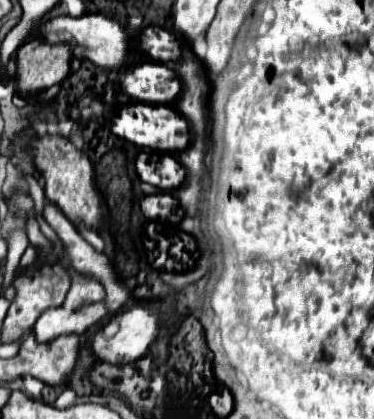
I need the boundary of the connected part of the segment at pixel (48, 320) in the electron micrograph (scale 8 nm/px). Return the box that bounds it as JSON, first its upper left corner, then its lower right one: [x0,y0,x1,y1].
[35,302,108,342]

